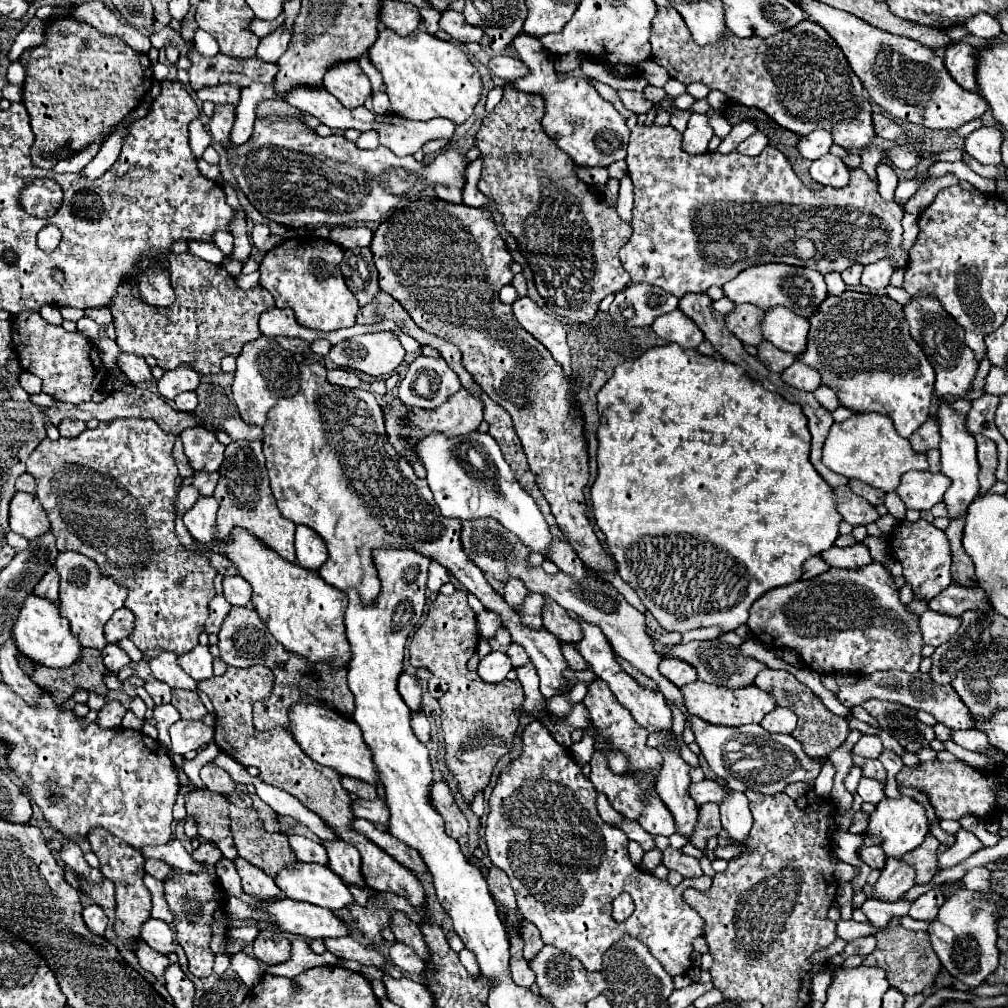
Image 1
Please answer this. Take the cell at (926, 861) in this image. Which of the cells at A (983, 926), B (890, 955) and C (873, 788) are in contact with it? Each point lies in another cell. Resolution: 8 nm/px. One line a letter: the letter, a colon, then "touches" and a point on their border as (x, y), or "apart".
A: apart
B: apart
C: apart

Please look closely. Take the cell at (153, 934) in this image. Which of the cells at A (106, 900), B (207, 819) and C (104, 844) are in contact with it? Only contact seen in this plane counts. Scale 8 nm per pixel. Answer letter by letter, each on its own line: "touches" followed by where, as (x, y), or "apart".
A: apart
B: apart
C: touches (142, 926)

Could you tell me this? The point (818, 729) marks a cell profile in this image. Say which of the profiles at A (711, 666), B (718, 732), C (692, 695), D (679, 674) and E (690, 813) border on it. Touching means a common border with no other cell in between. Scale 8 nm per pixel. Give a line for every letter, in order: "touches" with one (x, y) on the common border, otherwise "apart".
A: touches (757, 675)
B: touches (802, 747)
C: touches (766, 693)
D: apart
E: apart

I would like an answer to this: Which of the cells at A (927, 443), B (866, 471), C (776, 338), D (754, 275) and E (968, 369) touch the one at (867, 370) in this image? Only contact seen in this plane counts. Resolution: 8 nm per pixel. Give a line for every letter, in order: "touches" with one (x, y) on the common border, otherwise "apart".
A: touches (920, 426)
B: touches (889, 418)
C: touches (807, 338)
D: touches (819, 307)
E: touches (922, 351)

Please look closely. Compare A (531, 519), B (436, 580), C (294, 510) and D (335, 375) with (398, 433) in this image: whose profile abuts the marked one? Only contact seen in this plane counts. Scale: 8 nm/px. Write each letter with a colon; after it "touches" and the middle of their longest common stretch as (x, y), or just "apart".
A: touches (429, 435)
B: apart
C: touches (395, 449)
D: apart

